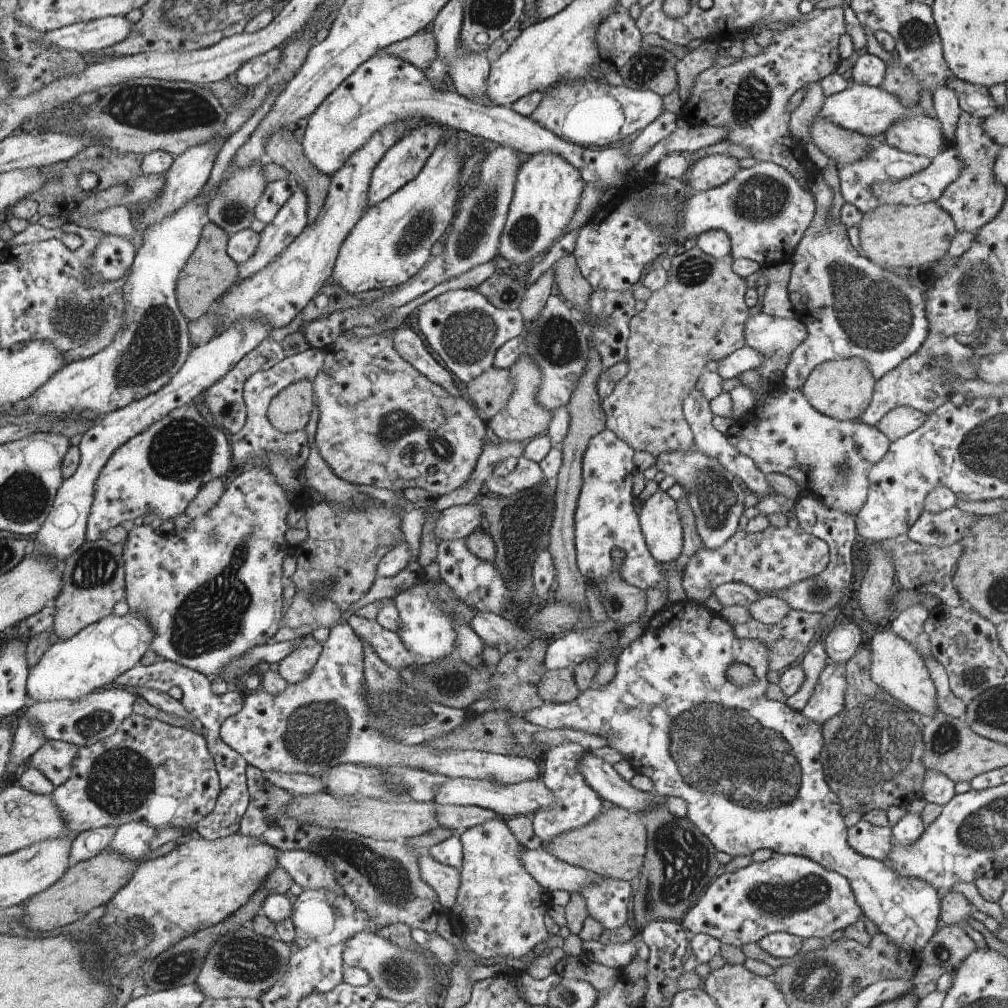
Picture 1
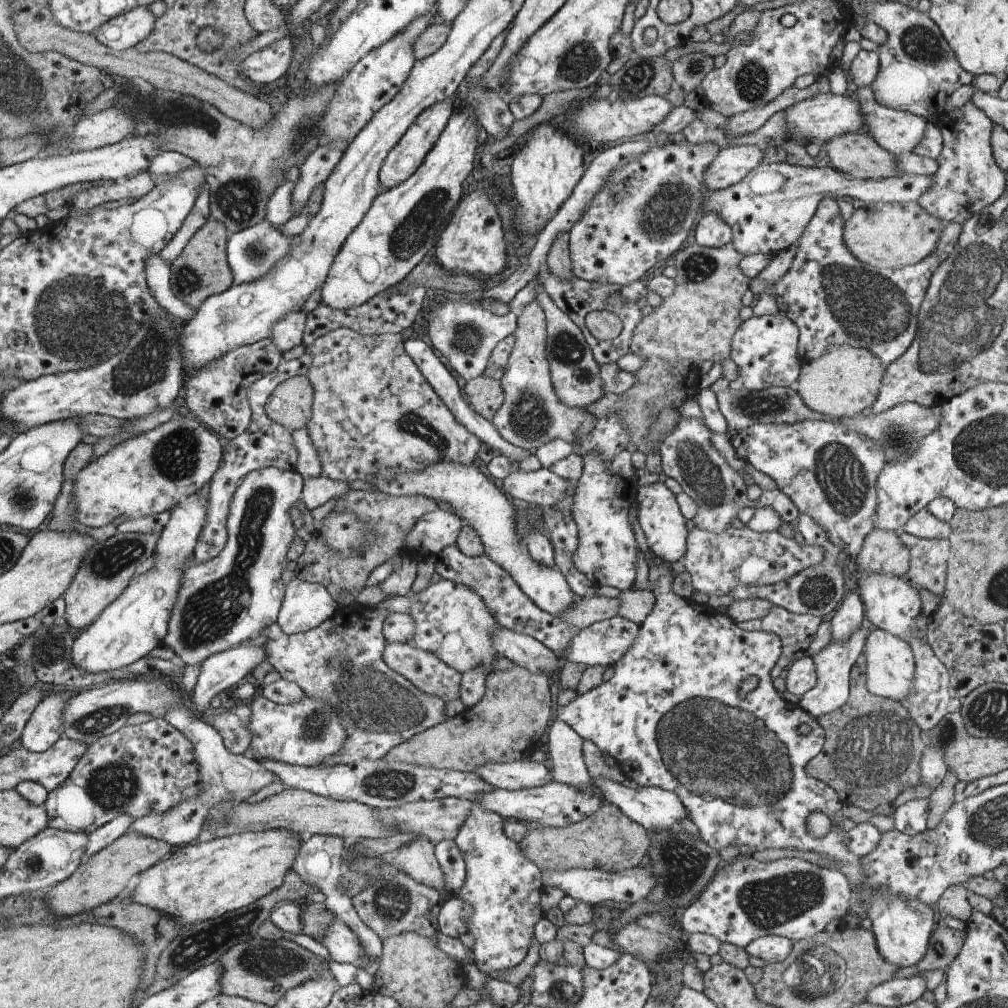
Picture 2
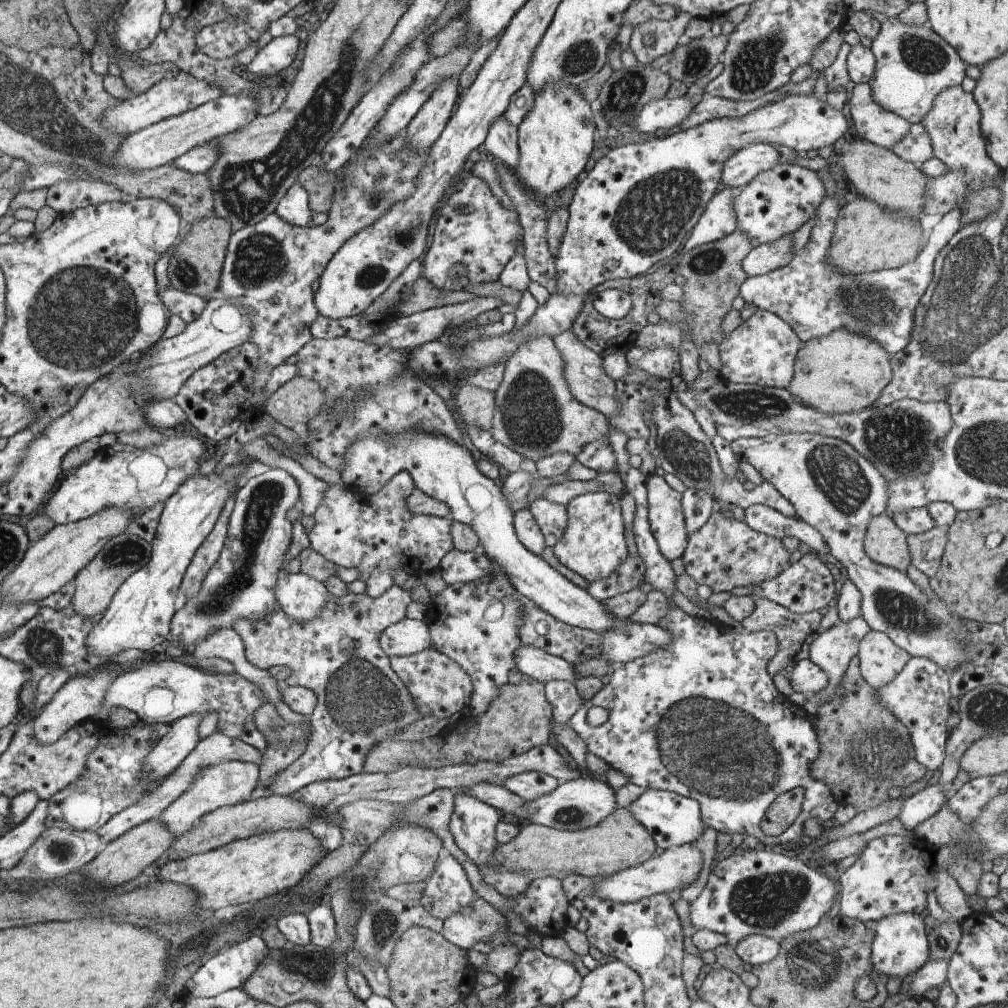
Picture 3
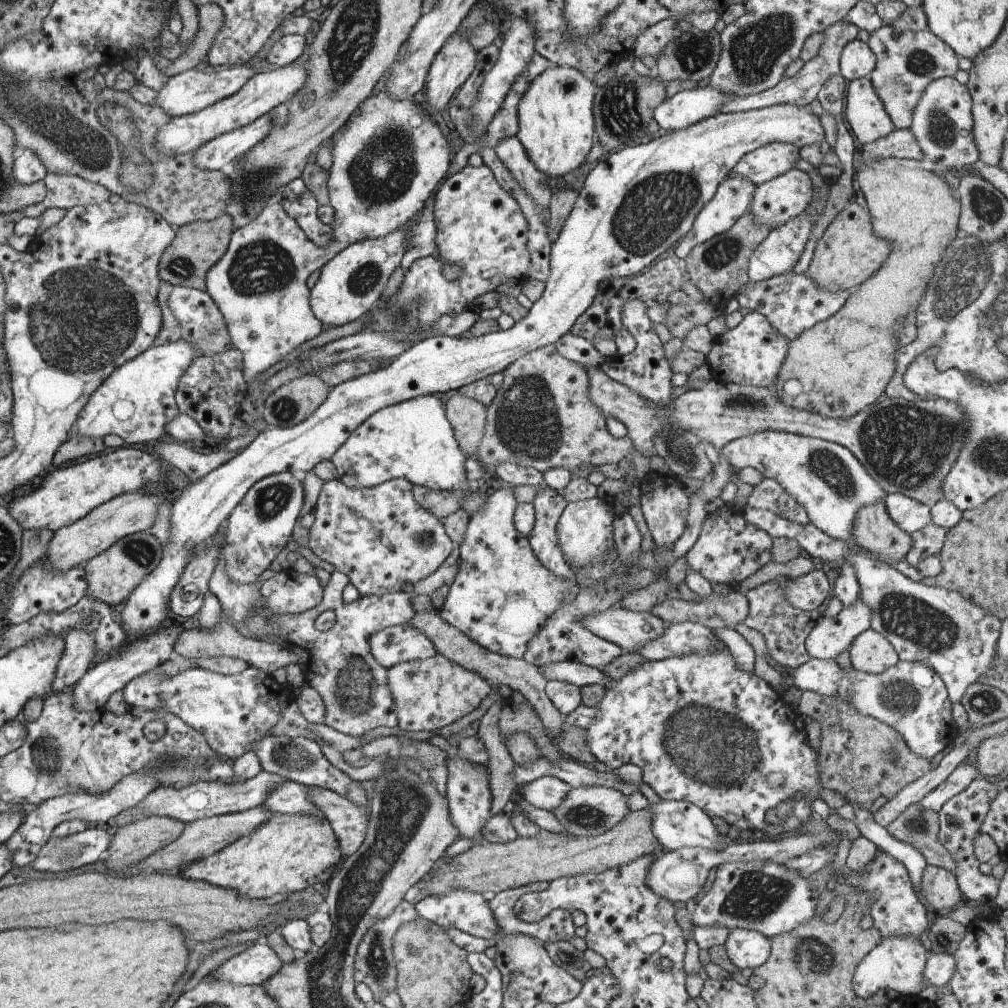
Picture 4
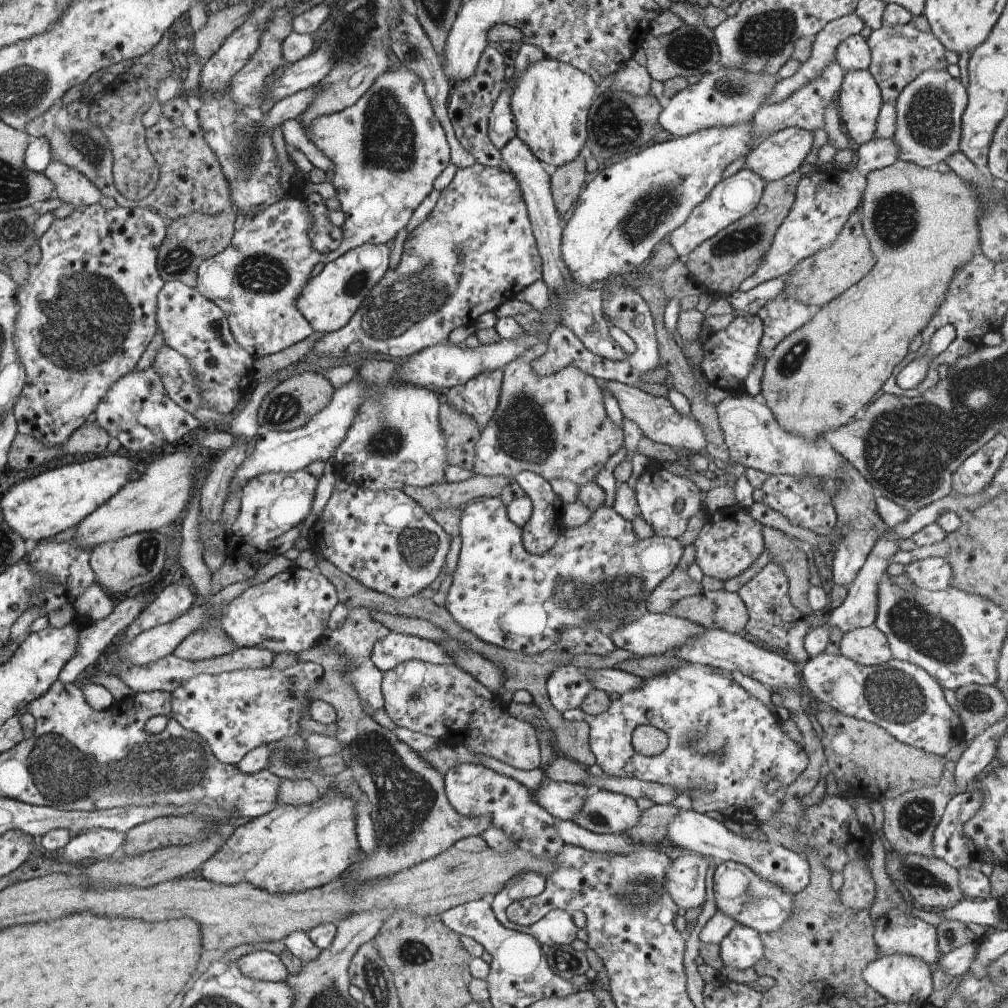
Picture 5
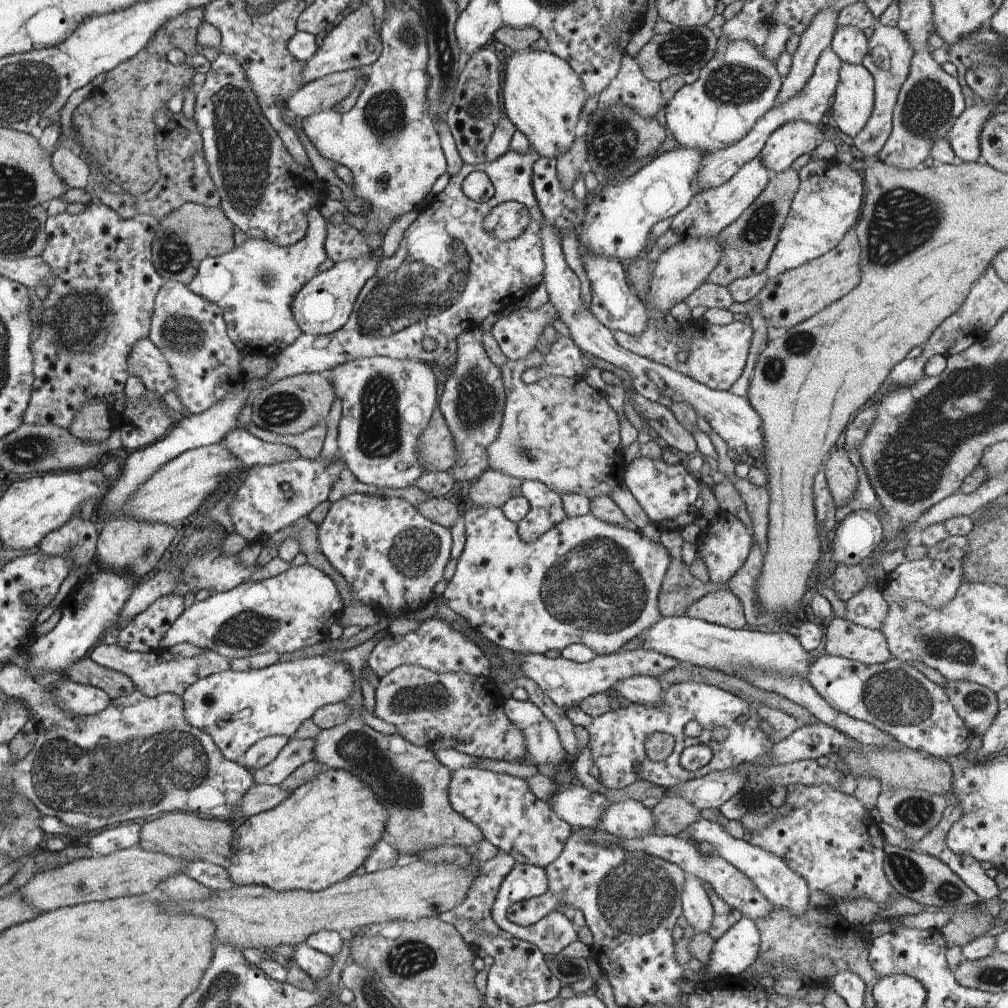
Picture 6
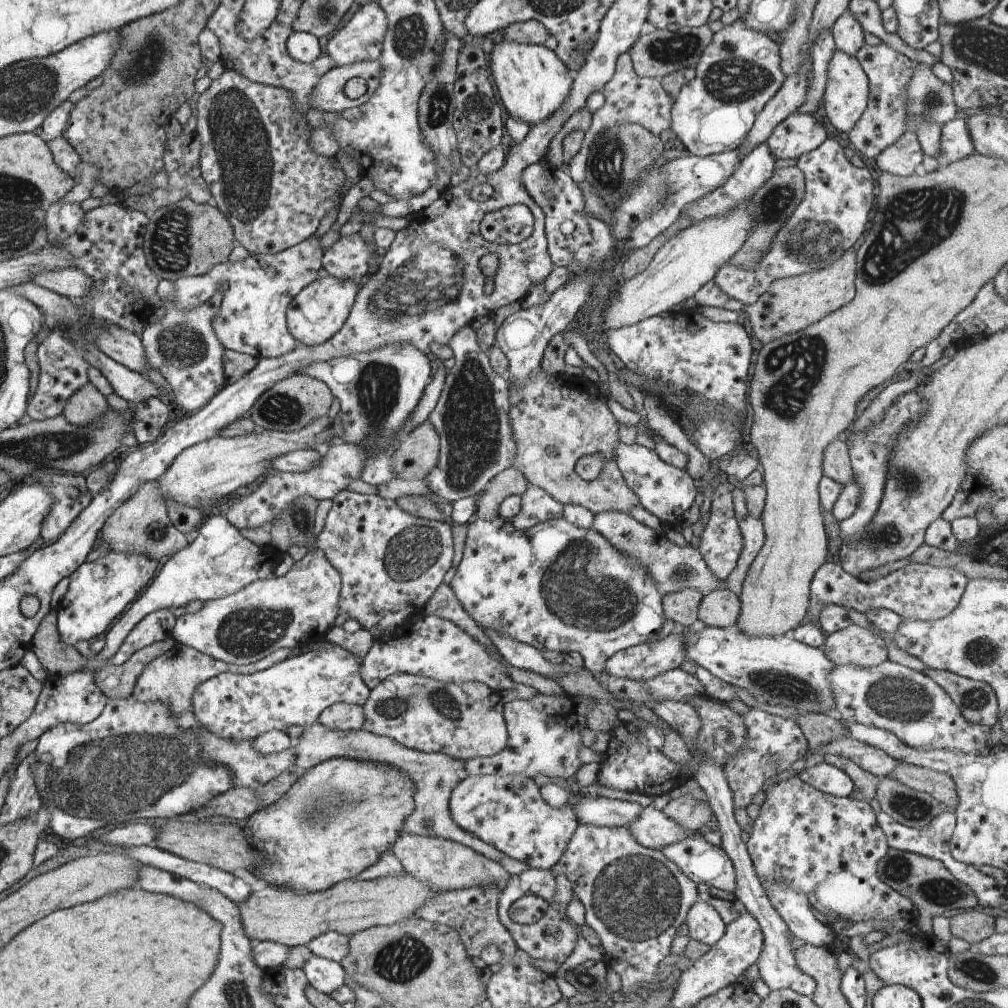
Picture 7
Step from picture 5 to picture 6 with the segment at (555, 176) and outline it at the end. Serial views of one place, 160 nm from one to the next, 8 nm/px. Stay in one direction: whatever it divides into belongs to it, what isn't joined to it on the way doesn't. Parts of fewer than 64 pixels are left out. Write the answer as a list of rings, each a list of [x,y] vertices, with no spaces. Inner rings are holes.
[[[585,136],[571,142],[565,153],[557,156],[557,175],[567,189],[572,189],[576,177],[586,169],[587,144]]]

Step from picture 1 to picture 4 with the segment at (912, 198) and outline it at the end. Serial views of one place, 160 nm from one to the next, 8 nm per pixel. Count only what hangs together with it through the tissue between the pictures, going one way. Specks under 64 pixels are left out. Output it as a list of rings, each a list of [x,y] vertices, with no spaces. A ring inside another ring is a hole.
[[[794,168],[757,185],[748,212],[771,230],[806,210],[812,202],[813,182],[810,174]]]

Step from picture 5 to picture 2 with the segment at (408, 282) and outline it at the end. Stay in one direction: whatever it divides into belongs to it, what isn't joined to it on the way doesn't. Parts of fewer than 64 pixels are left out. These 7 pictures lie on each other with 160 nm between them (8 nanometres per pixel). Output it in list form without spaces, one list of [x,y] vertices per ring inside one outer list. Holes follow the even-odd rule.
[[[473,190],[458,201],[447,226],[441,232],[435,244],[436,262],[450,275],[472,275],[480,272],[482,276],[496,276],[504,270],[509,251],[510,248],[505,241],[505,232],[503,231],[503,222],[499,210],[495,202],[490,200],[489,194],[486,194],[486,191],[483,190]]]

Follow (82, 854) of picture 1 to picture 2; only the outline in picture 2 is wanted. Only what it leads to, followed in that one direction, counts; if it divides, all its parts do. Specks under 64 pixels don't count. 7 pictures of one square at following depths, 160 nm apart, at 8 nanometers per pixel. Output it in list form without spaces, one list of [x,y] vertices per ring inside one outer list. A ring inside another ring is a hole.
[[[119,814],[113,821],[103,824],[100,829],[94,830],[88,835],[88,844],[85,850],[85,858],[93,857],[97,852],[112,844],[117,838],[126,834],[136,819],[129,814]]]

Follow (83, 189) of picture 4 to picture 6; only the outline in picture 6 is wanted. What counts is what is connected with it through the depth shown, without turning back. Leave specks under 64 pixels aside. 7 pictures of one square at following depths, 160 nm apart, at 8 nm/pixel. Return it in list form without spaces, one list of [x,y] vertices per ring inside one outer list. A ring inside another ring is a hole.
[[[68,144],[52,152],[52,164],[69,188],[89,188],[91,168],[81,154]]]

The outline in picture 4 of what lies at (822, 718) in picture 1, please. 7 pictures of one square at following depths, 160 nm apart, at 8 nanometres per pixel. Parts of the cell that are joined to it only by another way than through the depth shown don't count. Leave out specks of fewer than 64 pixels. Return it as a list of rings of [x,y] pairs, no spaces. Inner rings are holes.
[[[861,599],[833,617],[822,617],[805,640],[805,649],[811,658],[834,659],[849,648],[850,643],[871,628],[871,610]]]

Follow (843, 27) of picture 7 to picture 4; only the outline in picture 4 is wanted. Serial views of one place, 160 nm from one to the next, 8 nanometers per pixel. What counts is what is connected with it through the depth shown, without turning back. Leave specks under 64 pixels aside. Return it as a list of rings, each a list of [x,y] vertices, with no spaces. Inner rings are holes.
[[[854,39],[849,42],[841,52],[839,60],[840,74],[853,81],[862,77],[868,77],[874,70],[876,55],[868,46],[868,43]]]

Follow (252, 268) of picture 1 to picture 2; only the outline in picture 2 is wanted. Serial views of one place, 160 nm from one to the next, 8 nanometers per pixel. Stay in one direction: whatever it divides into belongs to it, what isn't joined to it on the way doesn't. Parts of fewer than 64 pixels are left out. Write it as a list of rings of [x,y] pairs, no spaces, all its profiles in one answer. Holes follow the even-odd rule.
[[[337,140],[320,145],[312,156],[301,164],[300,177],[292,197],[295,216],[304,210],[311,192],[318,185],[325,183],[332,174],[349,144],[348,141]]]

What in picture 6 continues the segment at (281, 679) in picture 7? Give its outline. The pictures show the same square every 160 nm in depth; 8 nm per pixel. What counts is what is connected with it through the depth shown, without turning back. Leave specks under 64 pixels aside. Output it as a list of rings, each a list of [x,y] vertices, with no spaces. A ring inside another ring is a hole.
[[[324,655],[277,662],[263,669],[245,671],[227,670],[211,674],[190,685],[181,696],[185,703],[185,717],[191,725],[206,731],[227,759],[242,763],[246,751],[255,742],[270,735],[292,738],[298,727],[323,706],[345,701],[353,694],[354,674],[344,661],[332,660]]]

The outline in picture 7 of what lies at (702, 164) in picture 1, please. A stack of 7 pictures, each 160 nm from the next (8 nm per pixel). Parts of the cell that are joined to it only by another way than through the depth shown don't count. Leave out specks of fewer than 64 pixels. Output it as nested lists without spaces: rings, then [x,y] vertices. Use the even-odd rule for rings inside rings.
[[[795,111],[774,128],[766,144],[776,160],[799,159],[821,146],[828,139],[826,132],[814,116]]]

